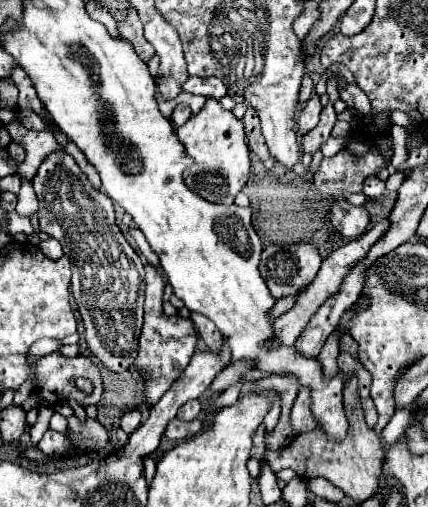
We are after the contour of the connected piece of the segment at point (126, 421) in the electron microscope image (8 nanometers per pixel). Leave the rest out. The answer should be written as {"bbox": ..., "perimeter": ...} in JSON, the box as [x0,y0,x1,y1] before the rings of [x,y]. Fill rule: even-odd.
{"bbox":[119,411,141,435],"perimeter":[[[127,411],[127,413],[121,417],[119,427],[121,427],[125,433],[131,435],[131,433],[139,427],[139,423],[141,423],[141,413],[139,413],[139,411]]]}

